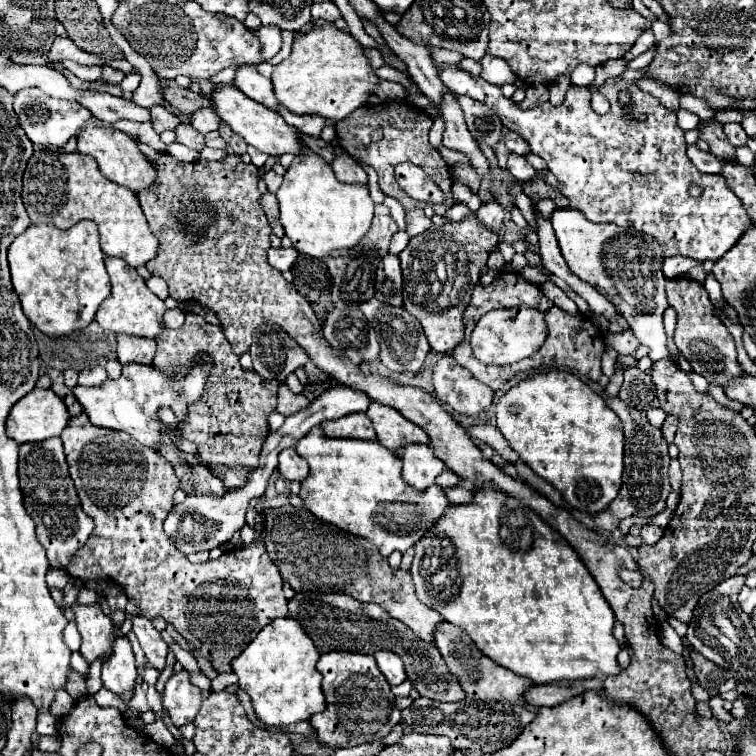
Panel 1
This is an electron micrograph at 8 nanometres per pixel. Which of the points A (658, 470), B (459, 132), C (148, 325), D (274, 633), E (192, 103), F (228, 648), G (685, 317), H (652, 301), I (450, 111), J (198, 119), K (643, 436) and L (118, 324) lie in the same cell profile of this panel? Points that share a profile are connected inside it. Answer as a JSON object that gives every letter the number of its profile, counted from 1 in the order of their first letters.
{"A":1,"B":2,"C":3,"D":4,"E":5,"F":6,"G":7,"H":8,"I":2,"J":9,"K":1,"L":3}

